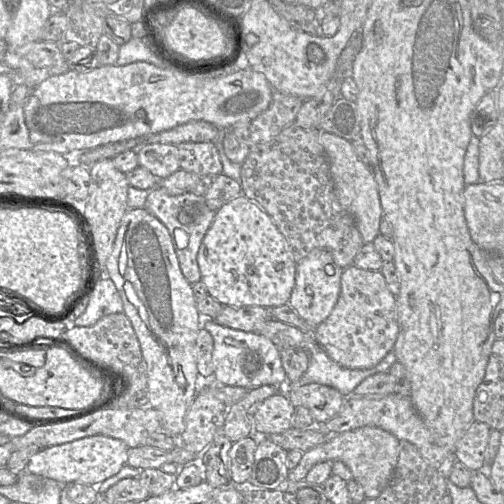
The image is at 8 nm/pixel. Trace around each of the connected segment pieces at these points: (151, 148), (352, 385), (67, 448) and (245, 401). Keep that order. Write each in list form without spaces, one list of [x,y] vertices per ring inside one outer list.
[[[144,144],[137,150],[139,166],[163,180],[180,169],[177,146],[173,144]]]
[[[316,341],[316,343],[310,344],[309,366],[299,383],[328,385],[347,397],[353,395],[355,388],[365,379],[376,374],[389,373],[388,371],[396,361],[396,355],[392,351],[374,368],[351,370],[343,368],[331,360]]]
[[[96,434],[71,442],[41,448],[29,460],[26,471],[60,484],[81,483],[97,487],[117,474],[127,463],[129,447],[120,439]]]
[[[263,385],[248,390],[246,395],[227,410],[222,432],[232,442],[254,434],[254,415],[259,405],[284,387]]]

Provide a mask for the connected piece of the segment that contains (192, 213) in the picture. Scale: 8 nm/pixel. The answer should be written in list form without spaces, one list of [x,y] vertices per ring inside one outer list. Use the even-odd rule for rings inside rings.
[[[157,185],[149,190],[144,208],[167,228],[180,269],[186,280],[190,284],[200,281],[201,274],[197,263],[197,254],[216,213],[207,206],[204,196],[198,196],[193,192],[173,196]]]

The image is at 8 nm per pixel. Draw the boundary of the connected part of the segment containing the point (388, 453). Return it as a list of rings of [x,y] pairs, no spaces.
[[[364,426],[355,430],[334,434],[323,444],[303,453],[299,464],[288,473],[289,482],[305,479],[310,469],[324,461],[342,461],[350,469],[353,480],[359,483],[365,498],[377,498],[393,477],[398,463],[400,440],[392,433],[375,426]]]

